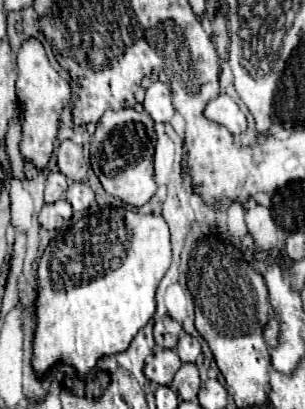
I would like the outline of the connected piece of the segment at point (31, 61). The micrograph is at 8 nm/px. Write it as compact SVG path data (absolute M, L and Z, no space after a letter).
M31 37L25 39L17 51L17 99L25 109L23 121L23 139L21 139L21 153L27 161L31 161L39 171L43 171L51 159L57 133L59 133L59 119L63 109L69 105L71 99L71 85L65 81L49 63L49 57L39 39Z

